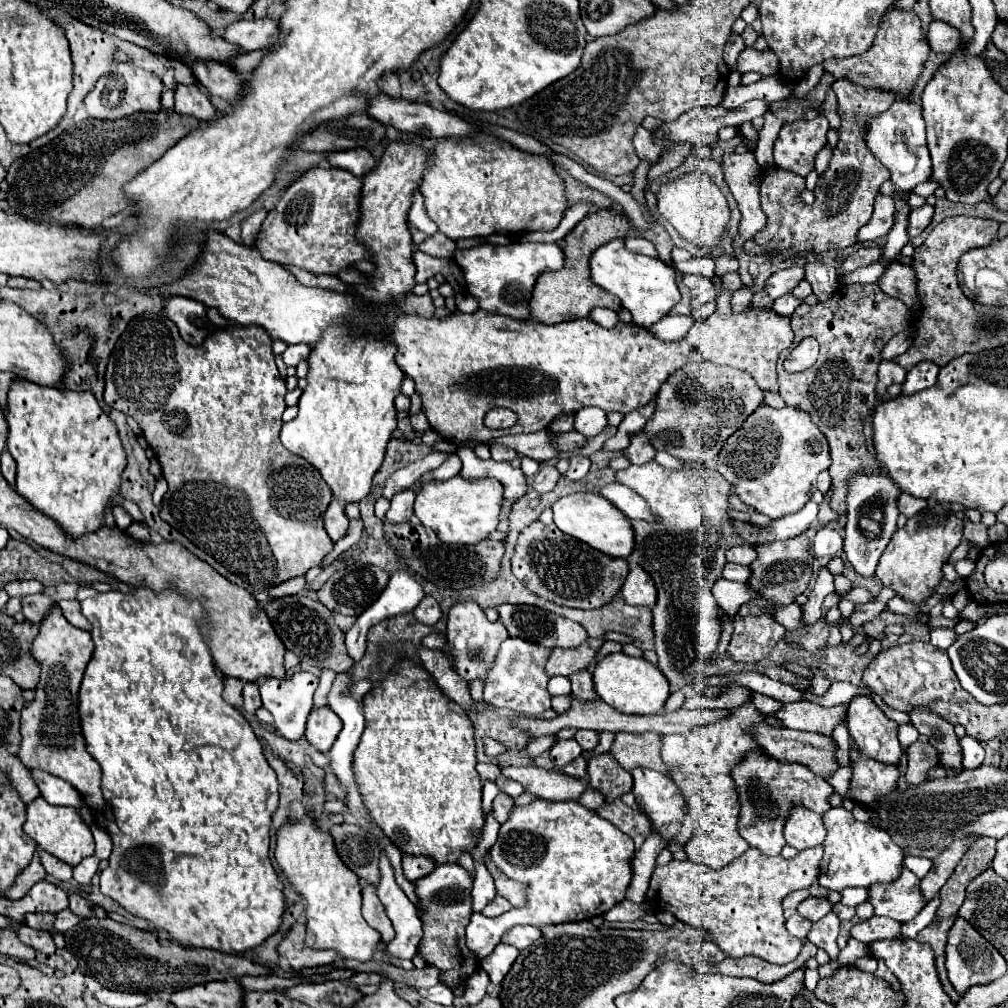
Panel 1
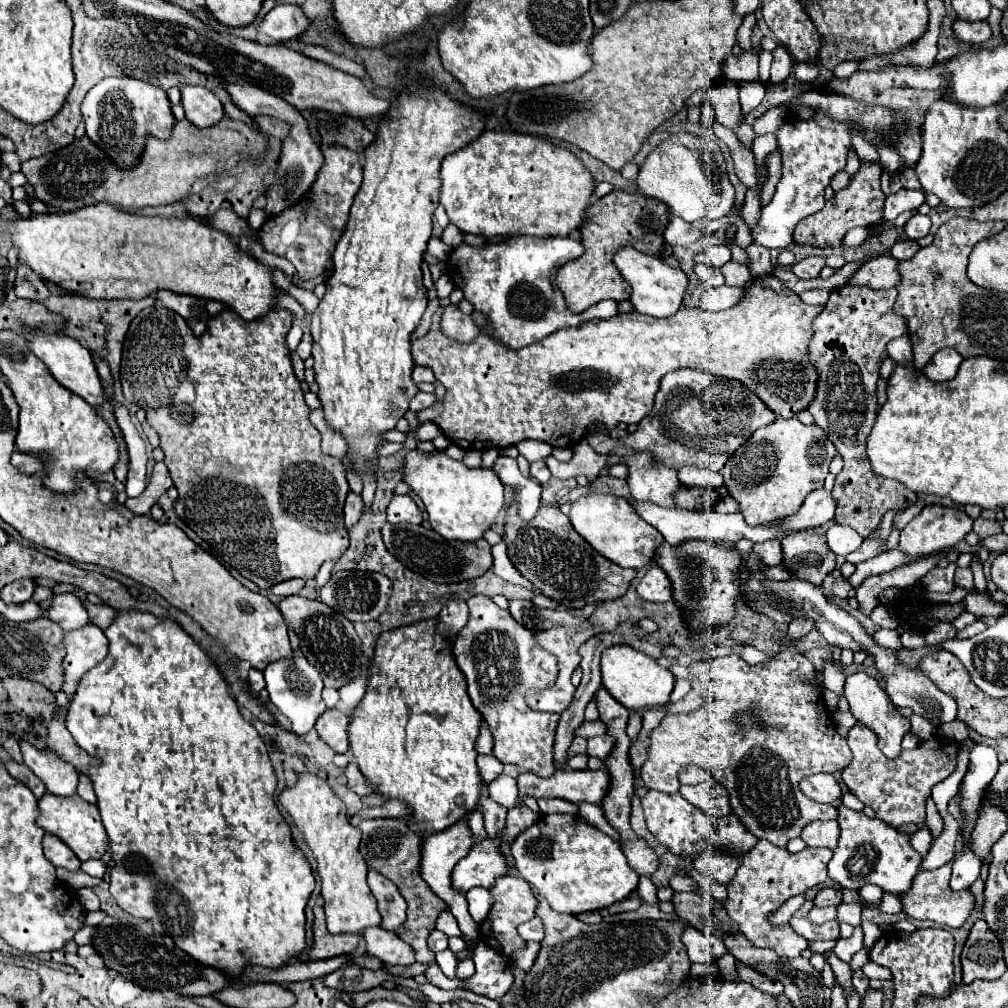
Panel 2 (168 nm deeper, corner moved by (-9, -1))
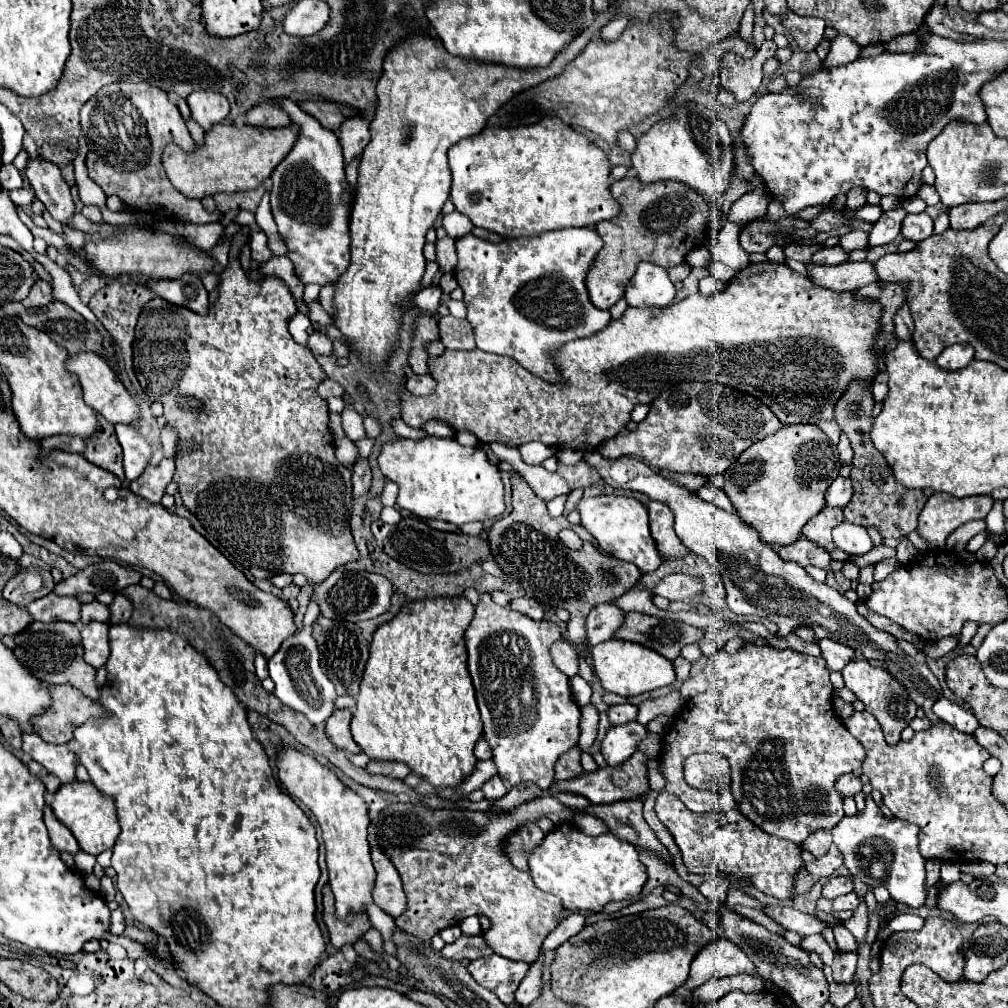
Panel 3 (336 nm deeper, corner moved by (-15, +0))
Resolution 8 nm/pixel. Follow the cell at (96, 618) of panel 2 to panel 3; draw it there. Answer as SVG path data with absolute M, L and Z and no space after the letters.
M116 594L114 602L110 604L110 612L112 612L112 624L126 622L132 614L132 602L128 602L128 596L124 594Z

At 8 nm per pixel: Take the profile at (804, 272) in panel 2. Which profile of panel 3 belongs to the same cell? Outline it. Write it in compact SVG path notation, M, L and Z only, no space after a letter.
M838 244L838 246L832 246L832 248L820 248L814 256L812 256L812 262L814 264L842 264L848 260L848 252Z

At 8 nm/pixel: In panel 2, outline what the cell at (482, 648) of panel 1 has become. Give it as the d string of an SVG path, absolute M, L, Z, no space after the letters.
M474 595L468 601L470 619L452 643L452 653L458 669L468 683L468 695L474 707L482 713L494 735L494 755L502 763L520 765L540 777L554 773L554 733L558 717L554 713L536 713L526 707L524 693L530 687L550 687L556 679L556 657L540 649L532 641L532 631L516 623L508 611L502 611L484 595Z

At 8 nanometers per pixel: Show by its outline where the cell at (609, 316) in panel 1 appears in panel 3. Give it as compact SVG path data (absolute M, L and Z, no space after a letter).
M566 228L552 230L532 238L514 238L502 242L490 242L484 238L476 238L474 234L466 234L456 240L458 264L454 268L454 278L458 286L464 290L466 304L466 320L472 324L476 334L476 346L484 352L494 352L502 356L510 356L520 362L528 372L544 378L550 384L562 384L564 378L558 372L556 360L552 358L562 344L588 338L600 332L610 324L610 312L598 310L590 298L584 284L584 276L592 266L592 260L602 248L600 234L594 228Z

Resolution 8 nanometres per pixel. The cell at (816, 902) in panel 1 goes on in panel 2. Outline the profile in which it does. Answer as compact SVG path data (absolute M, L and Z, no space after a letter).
M824 887L814 899L816 907L838 907L840 903L842 903L842 893L836 887Z

